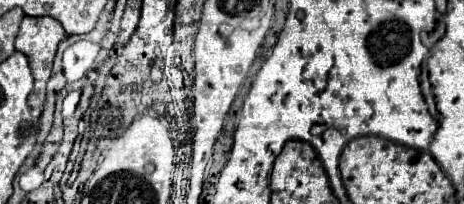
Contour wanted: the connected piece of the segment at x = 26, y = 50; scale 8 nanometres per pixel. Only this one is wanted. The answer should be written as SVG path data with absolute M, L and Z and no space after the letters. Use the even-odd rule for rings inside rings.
M24 17L16 39L16 49L30 59L34 75L34 91L28 97L30 107L42 107L46 103L46 83L52 73L52 61L58 43L66 37L66 31L58 19L52 17Z

